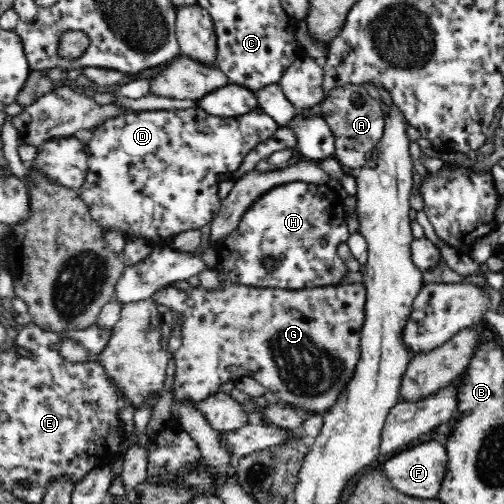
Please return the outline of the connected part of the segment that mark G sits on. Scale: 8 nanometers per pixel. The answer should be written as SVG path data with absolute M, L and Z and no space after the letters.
M228 280L222 287L209 291L200 285L189 290L161 288L151 299L168 307L182 321L182 345L174 354L173 397L197 403L217 393L230 380L250 377L287 406L308 409L322 416L354 376L361 351L360 333L366 318L365 292L363 283L286 290L236 285Z

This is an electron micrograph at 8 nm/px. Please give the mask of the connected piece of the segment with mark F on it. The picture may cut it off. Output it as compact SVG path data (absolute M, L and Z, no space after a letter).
M426 441L401 452L395 452L383 462L382 473L392 486L405 495L417 499L436 499L447 467L447 450L438 441Z

